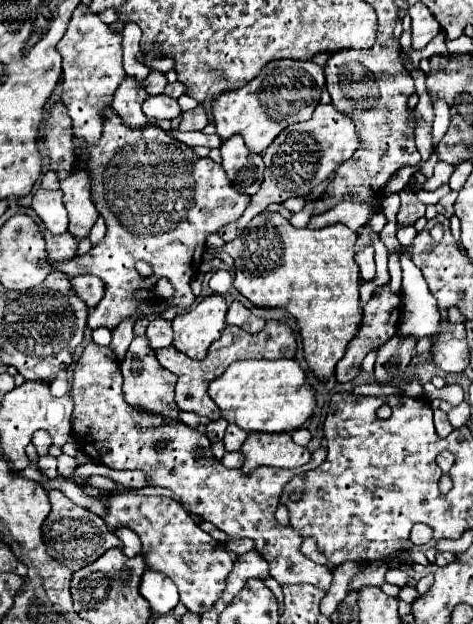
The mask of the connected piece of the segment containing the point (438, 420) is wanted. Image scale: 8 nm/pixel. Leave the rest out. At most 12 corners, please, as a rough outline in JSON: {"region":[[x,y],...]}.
{"region":[[435,409],[435,429],[439,437],[447,437],[453,427],[447,413]]}

